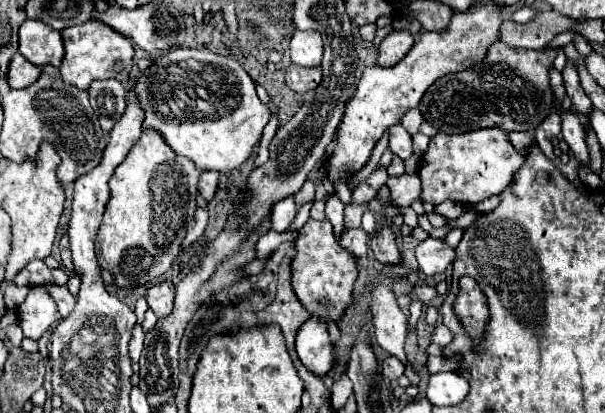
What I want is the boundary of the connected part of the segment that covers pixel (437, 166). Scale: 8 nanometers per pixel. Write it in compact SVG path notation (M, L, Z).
M477 129L461 135L437 133L429 143L427 153L421 157L421 199L431 205L439 205L443 201L479 203L493 195L501 195L523 163L525 153L515 149L507 139L507 133L501 129Z

